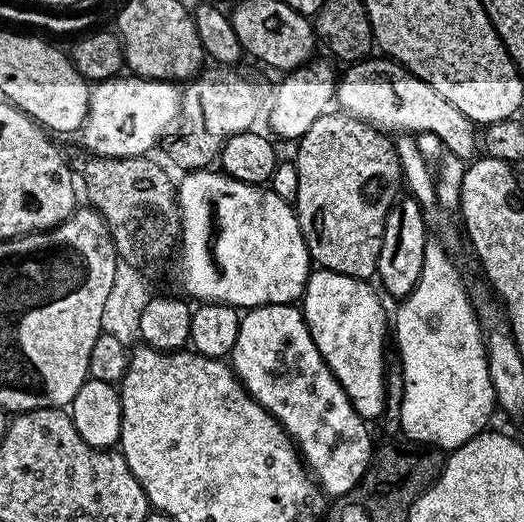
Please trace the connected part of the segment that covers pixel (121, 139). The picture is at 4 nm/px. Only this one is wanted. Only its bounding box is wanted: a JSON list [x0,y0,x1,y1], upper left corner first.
[80,75,182,158]

